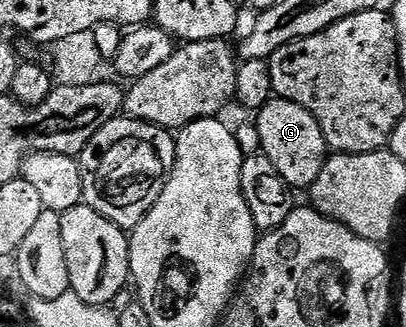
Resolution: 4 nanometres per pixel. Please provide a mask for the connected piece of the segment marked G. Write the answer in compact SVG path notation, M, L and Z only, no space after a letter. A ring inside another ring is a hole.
M274 97L266 107L256 112L255 122L259 129L260 154L267 156L271 165L279 169L279 177L283 177L291 189L312 188L319 173L323 173L323 165L330 154L323 129L319 129L319 121L315 121L315 117L311 117L303 105Z

